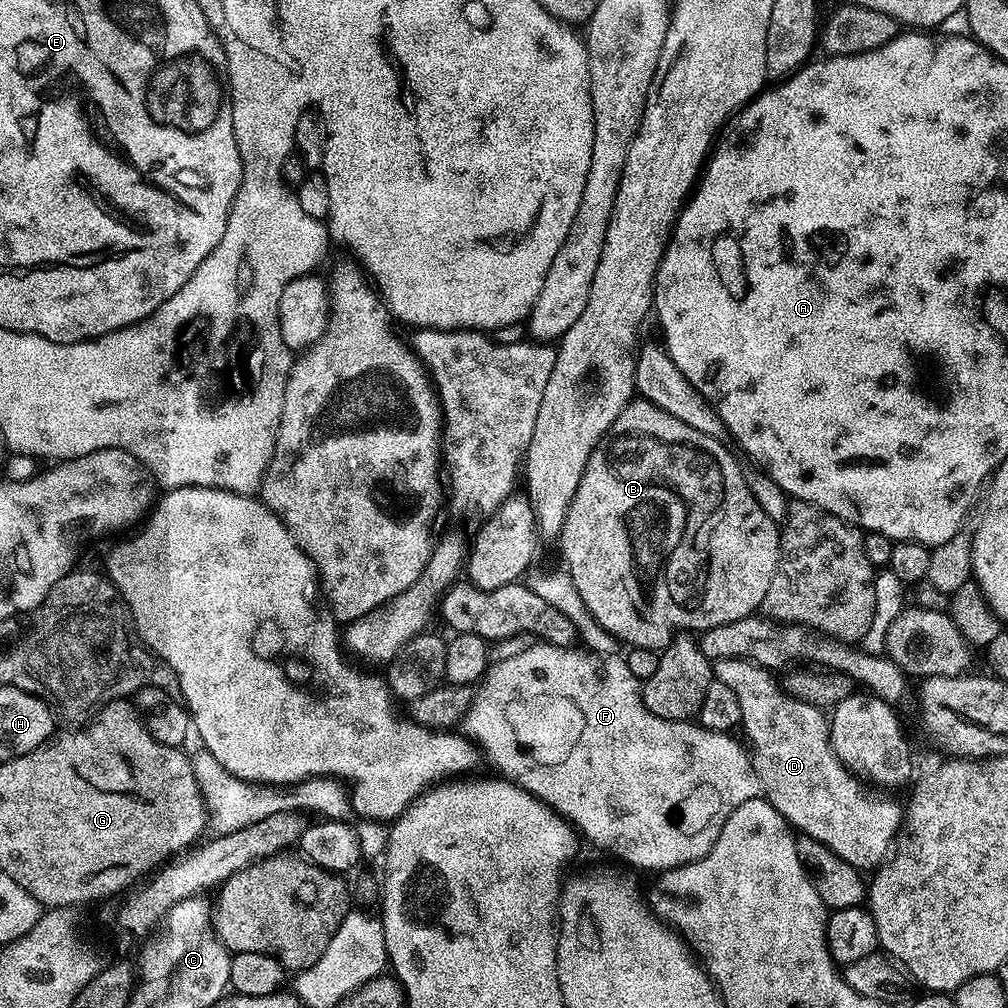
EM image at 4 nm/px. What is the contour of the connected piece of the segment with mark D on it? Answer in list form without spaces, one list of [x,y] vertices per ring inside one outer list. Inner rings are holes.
[[[744,657],[715,661],[712,664],[712,674],[738,697],[738,707],[742,709],[739,727],[748,735],[747,743],[756,759],[760,787],[774,810],[778,810],[778,814],[782,814],[793,829],[801,828],[799,831],[803,835],[822,842],[827,848],[834,850],[838,858],[850,862],[850,866],[861,870],[875,869],[893,847],[902,823],[902,808],[892,800],[871,800],[860,789],[861,783],[834,754],[828,737],[829,717],[814,705],[807,705],[796,697],[788,696],[769,669]]]

